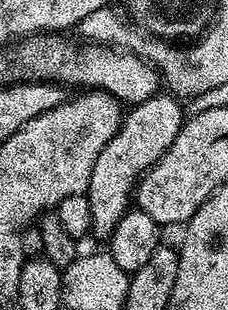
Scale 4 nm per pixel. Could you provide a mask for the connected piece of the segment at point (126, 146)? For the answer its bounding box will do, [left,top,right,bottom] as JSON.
[85,92,184,239]

